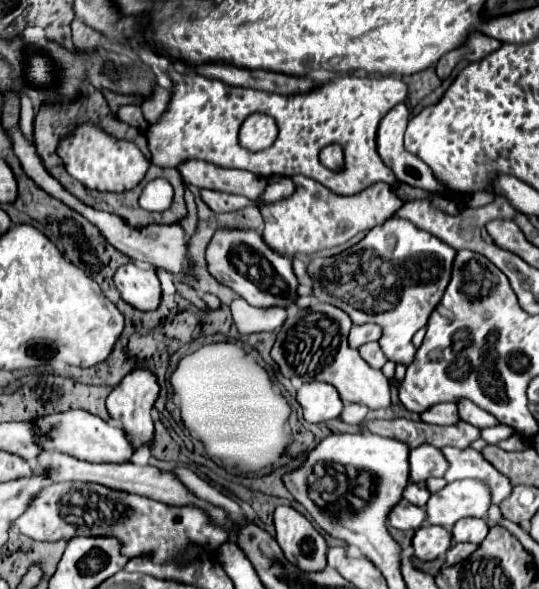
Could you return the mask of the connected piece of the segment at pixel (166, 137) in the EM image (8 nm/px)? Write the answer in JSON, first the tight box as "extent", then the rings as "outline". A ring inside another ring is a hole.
{"extent":[148,71,408,195],"outline":[[[176,71],[168,73],[174,81],[174,97],[166,109],[166,113],[160,117],[158,123],[148,127],[148,145],[152,151],[152,163],[160,167],[178,167],[190,159],[200,159],[206,163],[214,163],[218,167],[236,167],[236,169],[246,169],[252,173],[258,173],[260,177],[270,177],[270,175],[280,175],[280,177],[294,177],[294,175],[306,175],[322,183],[324,187],[332,189],[334,193],[340,195],[354,195],[362,189],[366,189],[372,183],[384,181],[384,183],[394,183],[390,179],[390,171],[382,165],[382,159],[378,157],[376,151],[376,129],[379,123],[389,110],[399,103],[405,102],[408,88],[400,78],[385,77],[381,80],[376,77],[344,77],[336,81],[324,83],[320,89],[314,89],[306,95],[276,95],[276,93],[266,93],[266,91],[256,91],[256,89],[232,87],[222,81],[212,81],[202,75],[180,75]],[[250,113],[266,113],[276,119],[276,125],[280,129],[276,143],[266,151],[266,153],[252,153],[240,147],[238,143],[238,129],[242,121]],[[338,143],[344,149],[344,159],[346,159],[346,169],[340,173],[334,173],[326,169],[318,161],[318,153],[322,147]]]}

